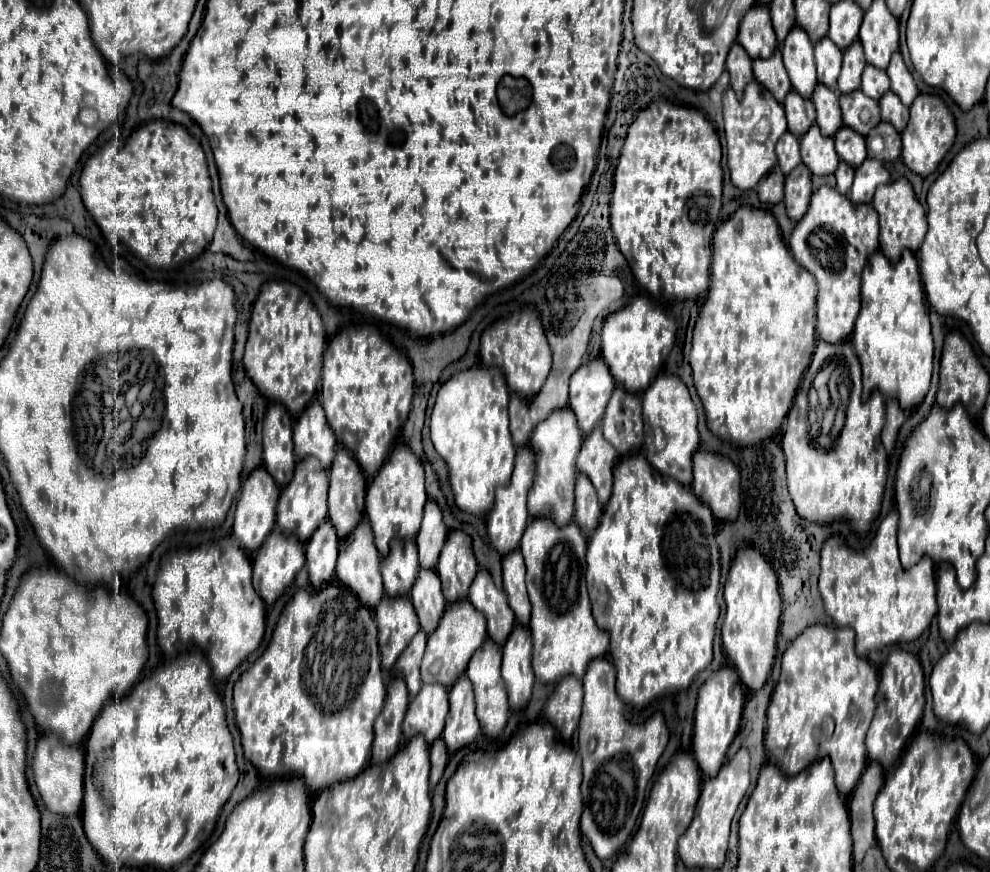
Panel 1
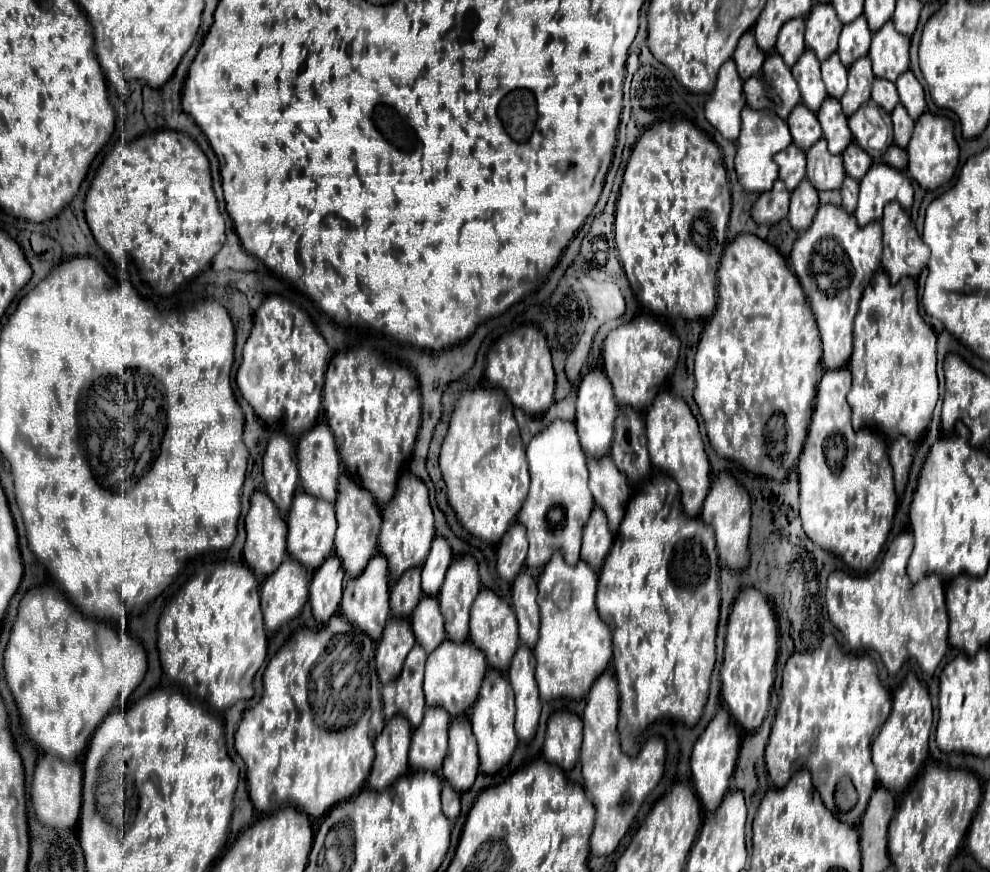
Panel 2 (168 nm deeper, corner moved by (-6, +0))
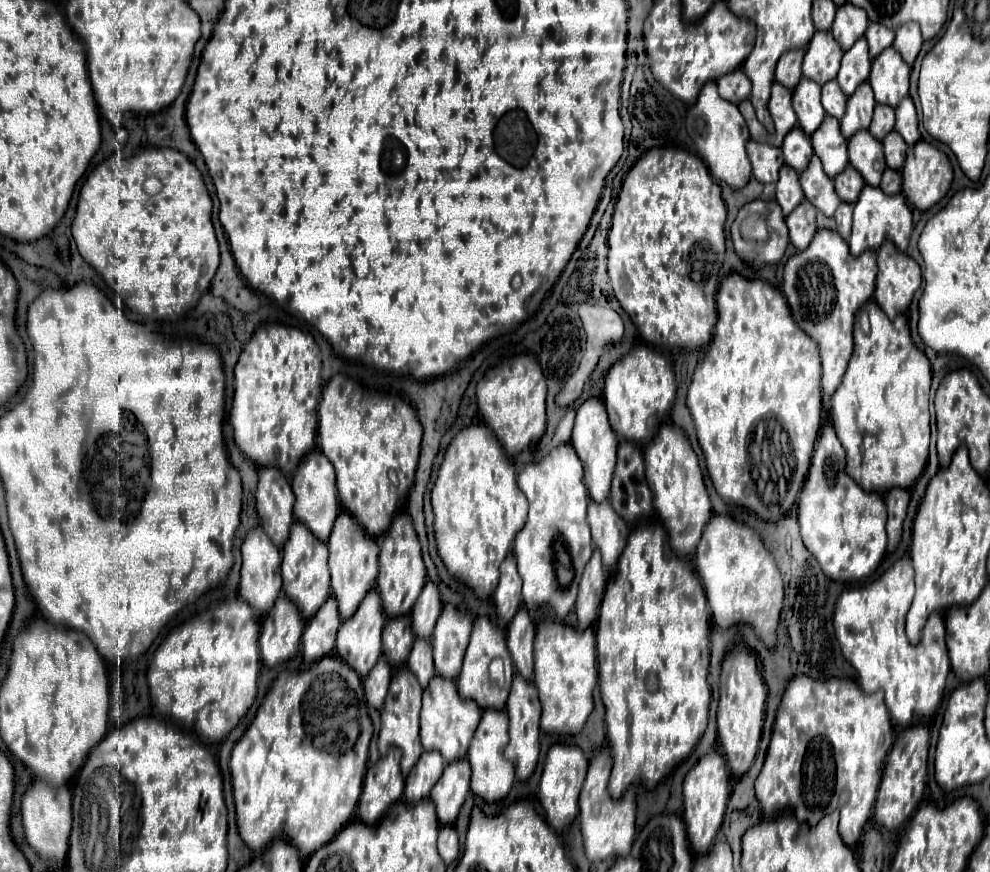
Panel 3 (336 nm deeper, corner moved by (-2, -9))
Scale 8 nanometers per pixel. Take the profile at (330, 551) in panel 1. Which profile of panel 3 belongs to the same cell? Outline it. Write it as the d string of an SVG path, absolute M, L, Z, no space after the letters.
M330 595L326 603L322 603L322 607L306 621L302 635L302 653L306 663L314 663L334 651L340 623L342 619L338 615L338 601L334 595Z

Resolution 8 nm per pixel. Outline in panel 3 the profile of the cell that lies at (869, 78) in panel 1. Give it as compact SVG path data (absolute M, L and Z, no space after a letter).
M878 103L874 107L874 119L872 119L872 125L870 125L872 135L878 137L878 139L884 139L884 135L890 133L892 129L894 129L894 109Z

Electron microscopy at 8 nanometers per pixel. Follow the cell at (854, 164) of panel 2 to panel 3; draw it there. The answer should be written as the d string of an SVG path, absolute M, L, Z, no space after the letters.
M848 165L840 175L834 177L834 187L836 187L836 193L842 201L854 203L864 187L862 175L858 175L858 171L854 171L854 167Z

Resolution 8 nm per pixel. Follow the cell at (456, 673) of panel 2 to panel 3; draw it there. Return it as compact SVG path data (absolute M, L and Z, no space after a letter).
M434 675L428 687L422 693L422 721L420 721L420 739L424 749L436 749L442 753L446 763L466 757L468 743L480 723L482 709L476 701L462 699L458 695L458 687L454 679L446 679L442 675Z

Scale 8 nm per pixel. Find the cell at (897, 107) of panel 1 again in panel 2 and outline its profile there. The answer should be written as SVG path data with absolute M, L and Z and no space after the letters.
M902 104L894 108L892 122L894 122L894 144L900 148L906 148L914 130L914 120L906 114L906 108Z

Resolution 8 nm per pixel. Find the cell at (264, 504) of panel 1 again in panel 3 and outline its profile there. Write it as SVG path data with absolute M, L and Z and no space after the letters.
M256 525L250 533L246 533L244 543L242 543L242 569L240 569L240 597L252 605L256 615L264 617L268 609L274 605L280 587L282 587L282 577L280 577L280 561L282 555L274 543L270 543L270 537L262 531L262 525Z

